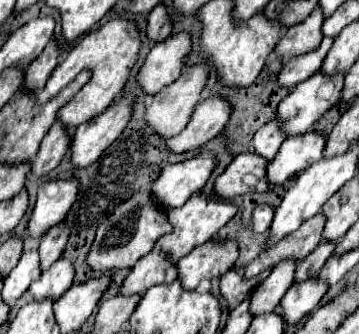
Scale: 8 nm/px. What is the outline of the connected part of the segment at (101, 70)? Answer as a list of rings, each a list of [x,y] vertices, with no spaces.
[[[111,19],[107,21],[101,29],[87,33],[67,55],[65,61],[61,61],[55,71],[51,73],[51,77],[47,79],[47,85],[43,87],[43,91],[37,93],[35,103],[43,105],[47,101],[51,101],[55,95],[59,95],[59,91],[63,87],[67,87],[81,71],[91,71],[91,79],[81,87],[81,91],[63,107],[57,111],[57,119],[67,127],[67,129],[75,129],[81,123],[89,123],[93,117],[101,115],[109,103],[115,99],[115,95],[123,89],[127,75],[131,71],[131,67],[137,61],[139,55],[139,33],[135,29],[133,23],[129,23],[127,19]]]

